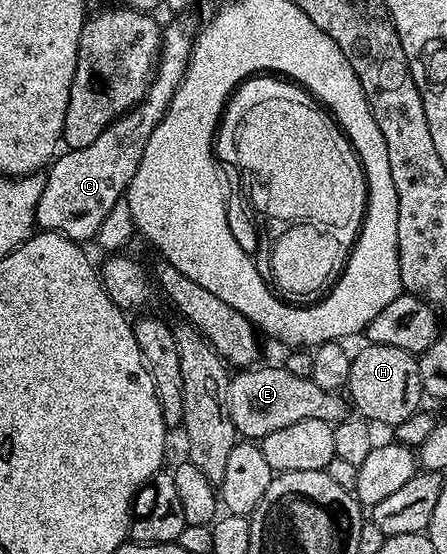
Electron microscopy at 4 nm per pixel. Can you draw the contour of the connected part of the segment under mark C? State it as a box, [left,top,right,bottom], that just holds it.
[35,17,197,241]

